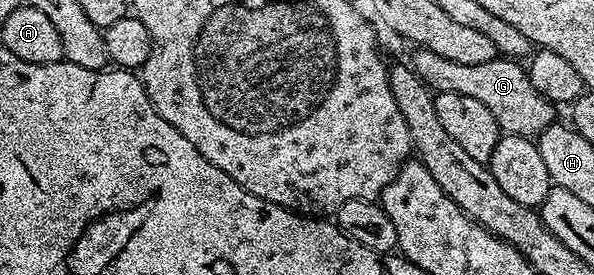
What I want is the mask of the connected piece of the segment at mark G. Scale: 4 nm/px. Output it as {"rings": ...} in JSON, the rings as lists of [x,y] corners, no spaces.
{"rings":[[[417,48],[415,52],[416,54],[410,58],[410,64],[429,89],[436,93],[453,93],[478,99],[478,103],[490,107],[490,115],[494,115],[501,134],[535,138],[547,125],[557,120],[557,110],[553,102],[547,101],[542,95],[538,95],[538,91],[534,91],[534,83],[530,83],[528,70],[519,60],[497,59],[486,63],[458,63],[442,59],[442,55],[434,55],[434,51],[429,49]]]}

